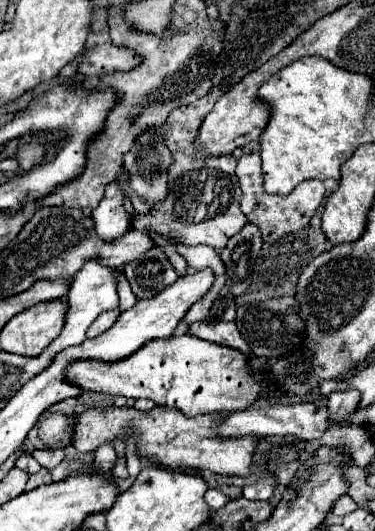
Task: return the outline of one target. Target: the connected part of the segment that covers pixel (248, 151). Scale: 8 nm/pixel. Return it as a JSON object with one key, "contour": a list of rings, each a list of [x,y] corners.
{"contour":[[[254,139],[244,145],[244,155],[238,159],[238,167],[236,167],[236,177],[238,177],[240,189],[242,189],[242,199],[240,199],[242,213],[248,217],[248,221],[256,221],[256,225],[260,225],[260,229],[264,233],[264,241],[272,243],[288,233],[304,229],[310,223],[316,209],[320,207],[320,203],[326,195],[326,189],[324,189],[322,181],[312,179],[312,181],[300,183],[290,195],[284,195],[284,197],[264,193],[260,149],[260,139]]]}

